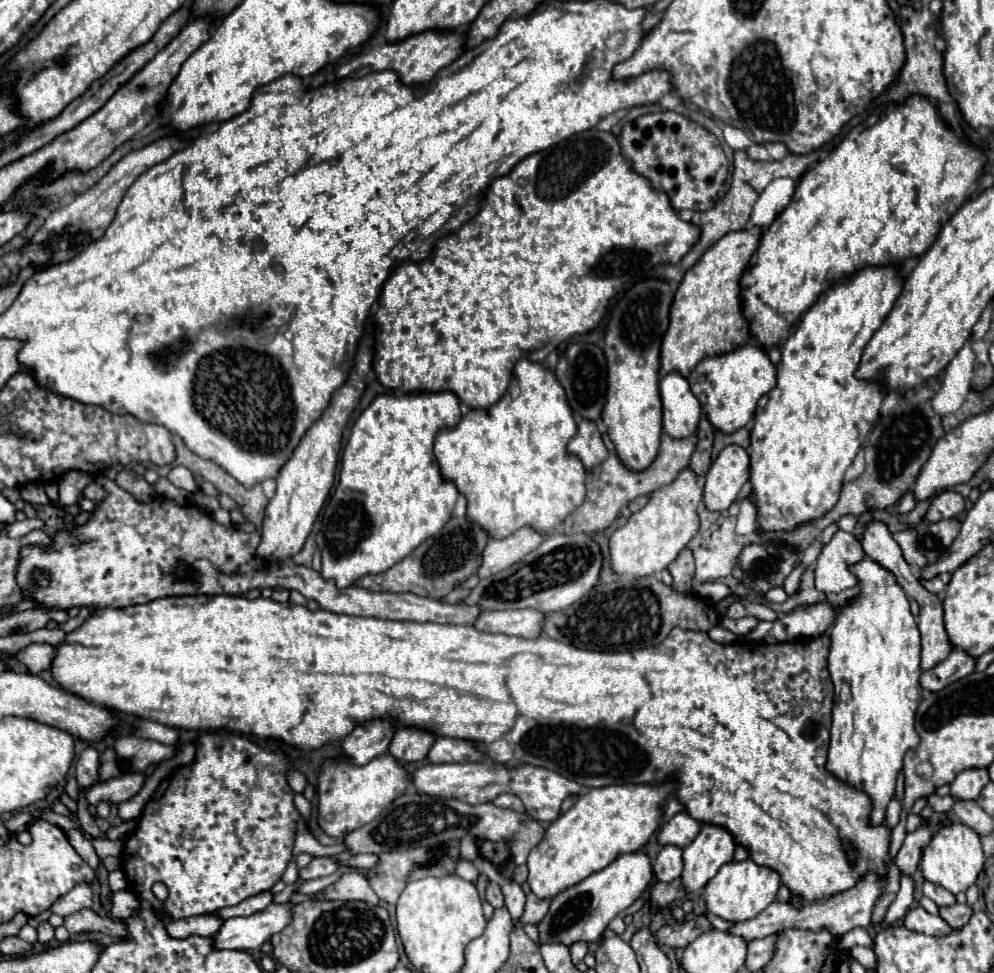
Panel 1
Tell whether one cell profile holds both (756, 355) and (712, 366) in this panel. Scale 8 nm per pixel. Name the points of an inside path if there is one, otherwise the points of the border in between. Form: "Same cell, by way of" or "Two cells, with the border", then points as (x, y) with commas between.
Same cell, by way of (726, 366), (721, 377), (716, 370)

